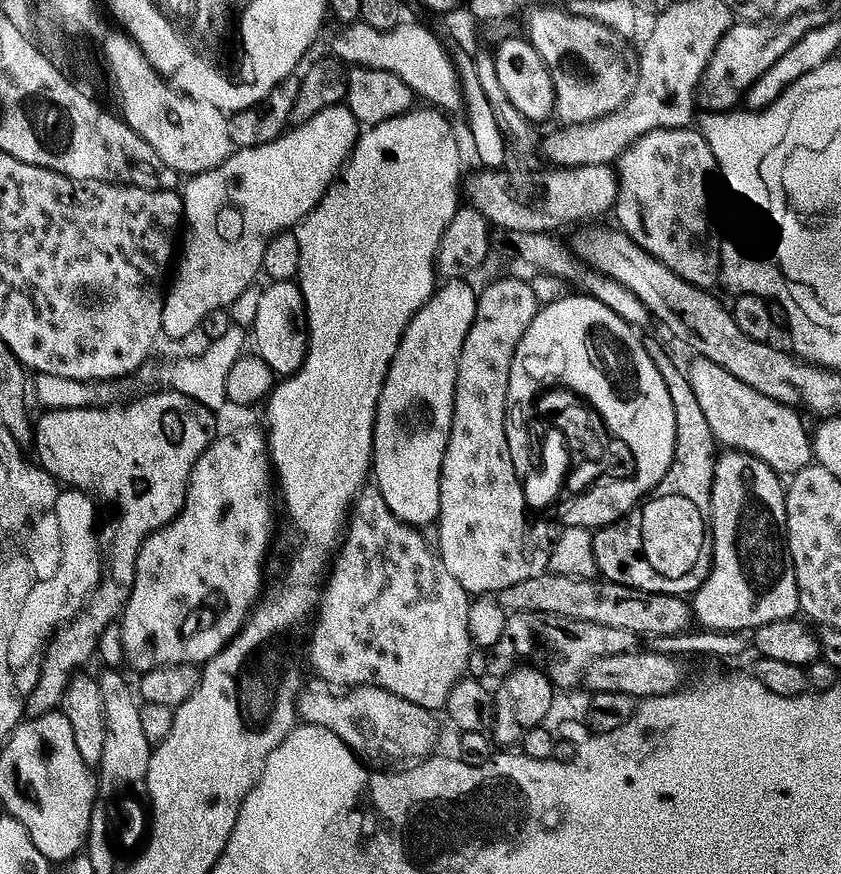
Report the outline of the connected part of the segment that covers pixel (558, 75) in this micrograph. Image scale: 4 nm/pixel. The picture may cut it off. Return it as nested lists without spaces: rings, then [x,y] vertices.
[[[560,8],[527,9],[528,32],[526,39],[538,50],[544,60],[548,73],[552,76],[552,85],[556,95],[555,115],[565,120],[565,125],[591,124],[593,120],[602,120],[612,112],[619,112],[633,99],[638,87],[638,64],[624,53],[621,37],[600,24],[590,16],[572,12],[563,12]]]

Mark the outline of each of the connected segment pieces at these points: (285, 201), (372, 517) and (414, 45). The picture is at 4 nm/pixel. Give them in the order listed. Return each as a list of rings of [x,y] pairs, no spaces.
[[[347,103],[327,105],[318,110],[309,121],[285,131],[283,134],[260,142],[257,148],[233,151],[217,168],[197,172],[185,188],[183,223],[188,224],[188,241],[180,256],[180,269],[176,281],[169,283],[162,308],[161,333],[167,338],[184,338],[203,323],[206,314],[214,309],[226,308],[247,289],[261,271],[262,254],[268,240],[277,232],[299,225],[306,213],[320,203],[324,193],[337,179],[352,148],[362,131]]]
[[[379,487],[360,489],[322,589],[320,606],[310,628],[312,641],[306,644],[307,663],[323,683],[329,686],[373,684],[418,706],[437,710],[447,705],[452,687],[469,671],[468,655],[474,649],[468,629],[470,593],[446,570],[439,551],[433,545],[431,548],[420,532],[423,531],[419,527],[393,514]]]
[[[401,22],[397,28],[387,33],[388,61],[383,61],[382,66],[387,72],[392,72],[399,80],[406,82],[421,101],[443,110],[445,113],[460,112],[464,107],[463,94],[457,76],[455,65],[449,49],[444,49],[444,44],[428,28],[420,24]]]

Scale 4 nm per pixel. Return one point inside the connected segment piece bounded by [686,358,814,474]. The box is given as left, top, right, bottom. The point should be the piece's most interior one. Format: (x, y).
(741, 419)

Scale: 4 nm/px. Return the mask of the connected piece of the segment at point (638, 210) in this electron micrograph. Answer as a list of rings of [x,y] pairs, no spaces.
[[[691,127],[687,128],[655,128],[647,132],[645,136],[639,136],[637,140],[620,155],[619,160],[615,161],[614,169],[616,175],[619,177],[619,188],[617,190],[616,203],[614,205],[614,215],[620,219],[619,227],[623,229],[636,243],[651,255],[654,259],[658,259],[667,266],[670,270],[674,271],[688,283],[692,283],[694,287],[712,290],[715,289],[717,280],[722,276],[722,236],[721,233],[716,233],[716,220],[712,217],[712,176],[717,175],[718,169],[716,167],[716,159],[710,150],[710,146],[704,141],[704,133],[700,130],[692,132]]]

